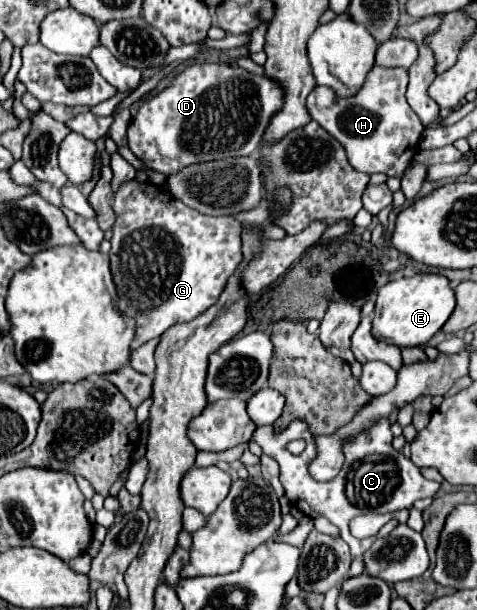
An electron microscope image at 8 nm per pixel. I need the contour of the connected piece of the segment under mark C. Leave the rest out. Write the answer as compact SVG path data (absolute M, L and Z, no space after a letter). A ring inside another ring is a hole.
M376 419L368 429L360 431L354 439L344 443L344 467L340 469L340 475L336 475L336 479L332 479L330 483L320 483L312 479L308 471L310 461L316 457L316 441L304 421L292 421L288 423L288 427L284 427L284 431L276 431L274 425L258 427L254 431L254 441L264 449L266 455L274 457L280 463L280 481L286 489L290 503L312 519L324 515L330 523L334 523L340 529L340 535L348 543L354 557L360 557L376 539L386 537L398 523L390 519L378 531L378 535L368 539L356 539L348 529L352 517L408 509L416 499L434 497L440 489L440 483L424 479L420 475L420 469L408 457L404 457L400 451L392 447L392 431L388 419ZM294 439L302 439L306 443L306 449L300 455L292 455L290 451L284 449L286 443Z

